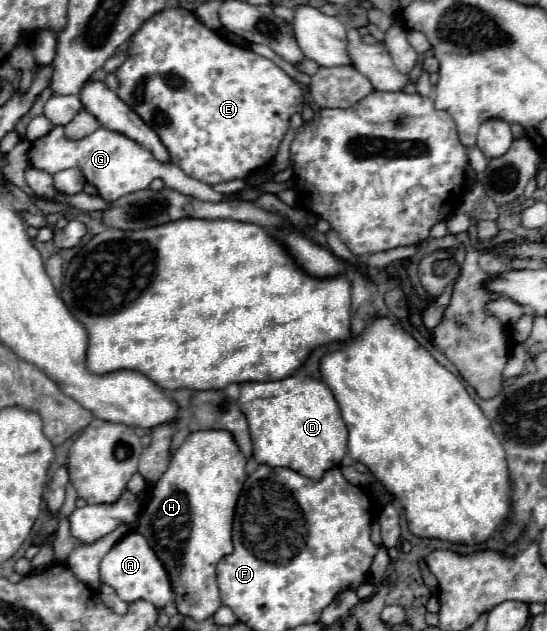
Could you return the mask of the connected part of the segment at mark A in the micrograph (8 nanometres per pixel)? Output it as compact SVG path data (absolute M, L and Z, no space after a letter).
M129 532L127 536L123 536L119 544L115 544L115 548L111 548L101 560L101 582L115 588L117 596L127 604L143 598L157 608L163 608L173 600L171 582L167 580L163 566L159 564L159 560L155 560L155 552L151 552L147 540L143 540L143 536L139 536L137 532Z

